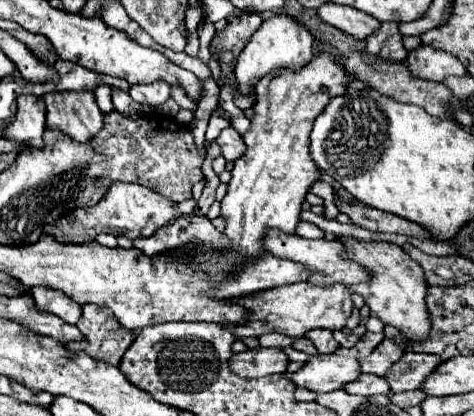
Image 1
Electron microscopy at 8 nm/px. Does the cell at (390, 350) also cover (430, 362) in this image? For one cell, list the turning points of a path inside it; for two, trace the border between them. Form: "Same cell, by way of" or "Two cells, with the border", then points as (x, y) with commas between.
Two cells, with the border (384, 376), (387, 374), (388, 369), (391, 369), (391, 366), (395, 365), (396, 361), (402, 357), (404, 351), (407, 351), (409, 348)

